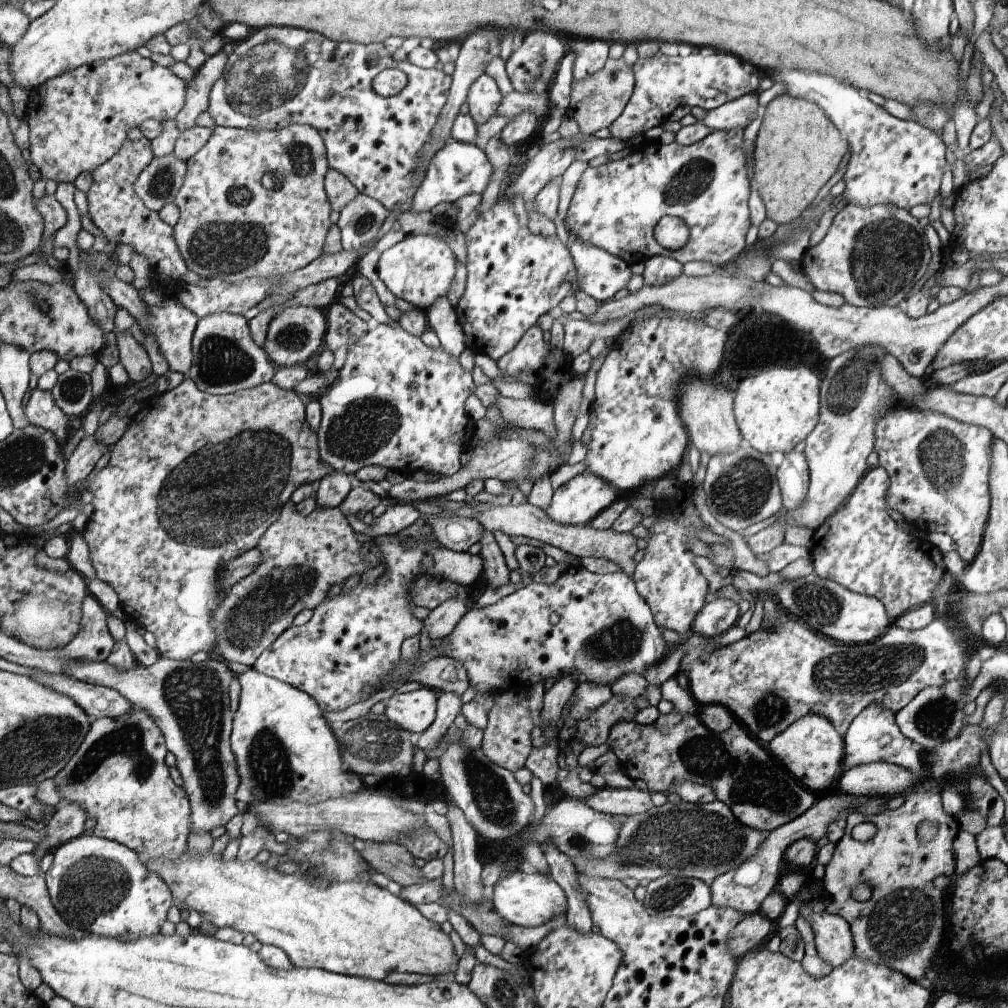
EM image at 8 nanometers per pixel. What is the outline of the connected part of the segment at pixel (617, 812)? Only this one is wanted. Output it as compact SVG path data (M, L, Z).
M607 786L596 789L596 792L588 796L584 802L594 811L618 818L642 814L653 806L649 790Z

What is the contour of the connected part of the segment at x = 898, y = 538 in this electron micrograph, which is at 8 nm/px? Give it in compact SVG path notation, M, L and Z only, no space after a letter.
M879 466L870 468L846 503L814 531L812 549L808 551L808 555L812 557L814 564L813 573L819 578L832 580L851 592L878 598L884 604L891 624L894 623L905 630L920 630L939 616L934 590L947 572L946 566L943 554L938 548L934 548L925 537L906 534L898 527L898 523L892 520L886 509L889 487L888 472Z

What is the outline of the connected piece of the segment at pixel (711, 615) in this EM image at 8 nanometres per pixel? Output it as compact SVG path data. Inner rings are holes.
M718 598L705 604L693 624L691 633L704 638L714 638L738 624L739 604L726 598Z

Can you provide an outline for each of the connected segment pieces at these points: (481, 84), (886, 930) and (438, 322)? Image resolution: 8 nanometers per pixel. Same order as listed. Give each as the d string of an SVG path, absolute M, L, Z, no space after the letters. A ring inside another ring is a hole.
M482 74L472 86L467 95L470 108L470 118L476 126L488 122L490 118L498 116L498 108L501 107L503 96L498 89L496 80L488 74Z
M931 791L913 792L904 795L904 798L904 804L896 810L887 809L869 815L857 811L849 814L844 836L835 844L834 854L825 866L823 882L828 906L824 911L846 920L853 935L855 952L860 958L870 958L878 964L888 964L892 970L898 970L904 976L920 983L920 980L926 977L926 970L935 965L936 944L942 944L942 936L948 934L949 914L944 908L943 890L936 888L934 880L938 876L950 877L955 874L953 844L960 827L957 817L944 813L940 794ZM860 822L872 822L878 828L876 836L870 840L856 840L851 830ZM922 822L938 824L936 836L928 842L918 840L918 826ZM864 882L872 886L872 896L868 902L856 902L852 898L852 888Z
M442 298L426 311L427 327L437 336L442 349L450 356L459 358L467 348L462 326L458 323L455 309L449 300Z

